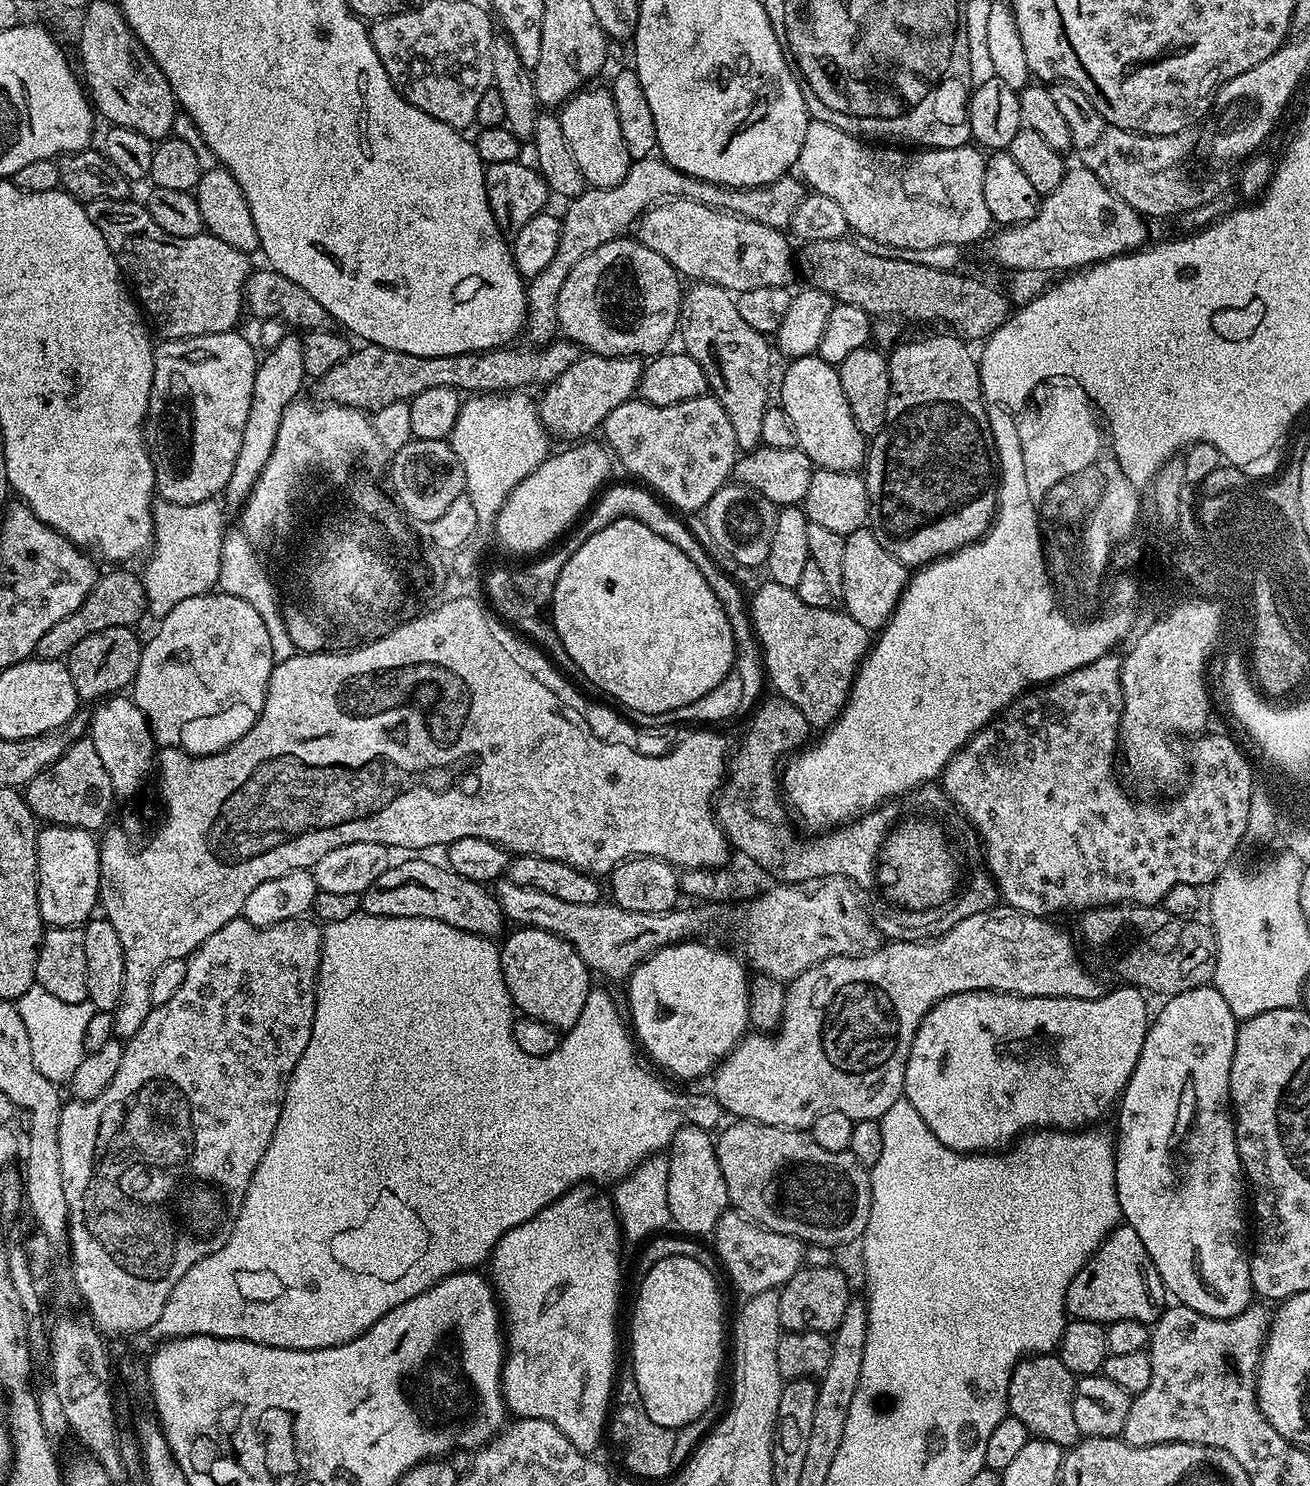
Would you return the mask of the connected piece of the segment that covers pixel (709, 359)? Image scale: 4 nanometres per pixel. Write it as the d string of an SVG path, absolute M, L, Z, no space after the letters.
M695 281L690 287L685 289L680 303L681 347L702 366L709 393L724 408L733 426L737 449L741 453L753 452L761 447L766 432L771 343L743 321L735 297L727 289L704 281Z

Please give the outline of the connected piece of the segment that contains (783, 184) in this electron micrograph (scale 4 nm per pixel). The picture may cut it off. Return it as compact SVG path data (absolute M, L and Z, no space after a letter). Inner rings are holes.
M655 155L641 160L632 160L628 166L626 178L613 188L585 187L580 196L567 201L568 209L562 212L560 221L560 237L558 238L558 254L554 254L546 270L542 274L531 277L527 281L528 318L526 336L536 346L551 344L557 339L560 323L558 322L558 294L562 290L562 282L574 270L574 266L587 252L598 250L611 240L621 239L628 227L635 225L649 208L673 198L687 198L705 204L711 208L719 208L721 212L730 212L743 220L753 220L762 226L787 229L794 218L794 210L804 201L806 185L803 179L795 175L785 174L772 184L762 188L724 188L721 184L711 184L705 180L694 178L674 166L670 166L662 158Z

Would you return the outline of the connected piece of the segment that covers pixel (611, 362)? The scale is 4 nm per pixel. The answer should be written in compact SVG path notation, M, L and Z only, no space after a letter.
M581 355L554 383L543 389L544 397L539 397L538 411L540 421L549 433L572 438L588 438L592 431L603 425L606 414L614 406L633 399L637 395L640 376L644 373L644 364L639 359L627 356Z

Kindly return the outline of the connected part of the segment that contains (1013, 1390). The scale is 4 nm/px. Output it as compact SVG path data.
M1033 1354L1019 1360L1008 1382L1008 1410L1026 1426L1029 1437L1054 1442L1062 1449L1069 1449L1081 1439L1078 1422L1074 1422L1074 1390L1077 1377L1062 1366L1059 1355Z

